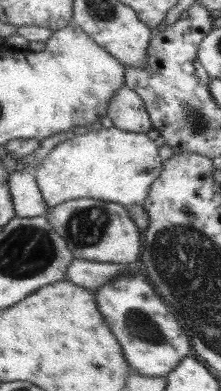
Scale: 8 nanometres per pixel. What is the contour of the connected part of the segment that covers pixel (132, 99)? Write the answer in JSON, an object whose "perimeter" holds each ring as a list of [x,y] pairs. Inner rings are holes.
{"perimeter":[[[125,86],[119,88],[111,96],[111,99],[108,101],[106,115],[111,118],[115,127],[122,129],[123,131],[141,132],[142,134],[146,134],[152,129],[152,123],[149,114],[144,108],[143,100],[135,93],[135,91]]]}

